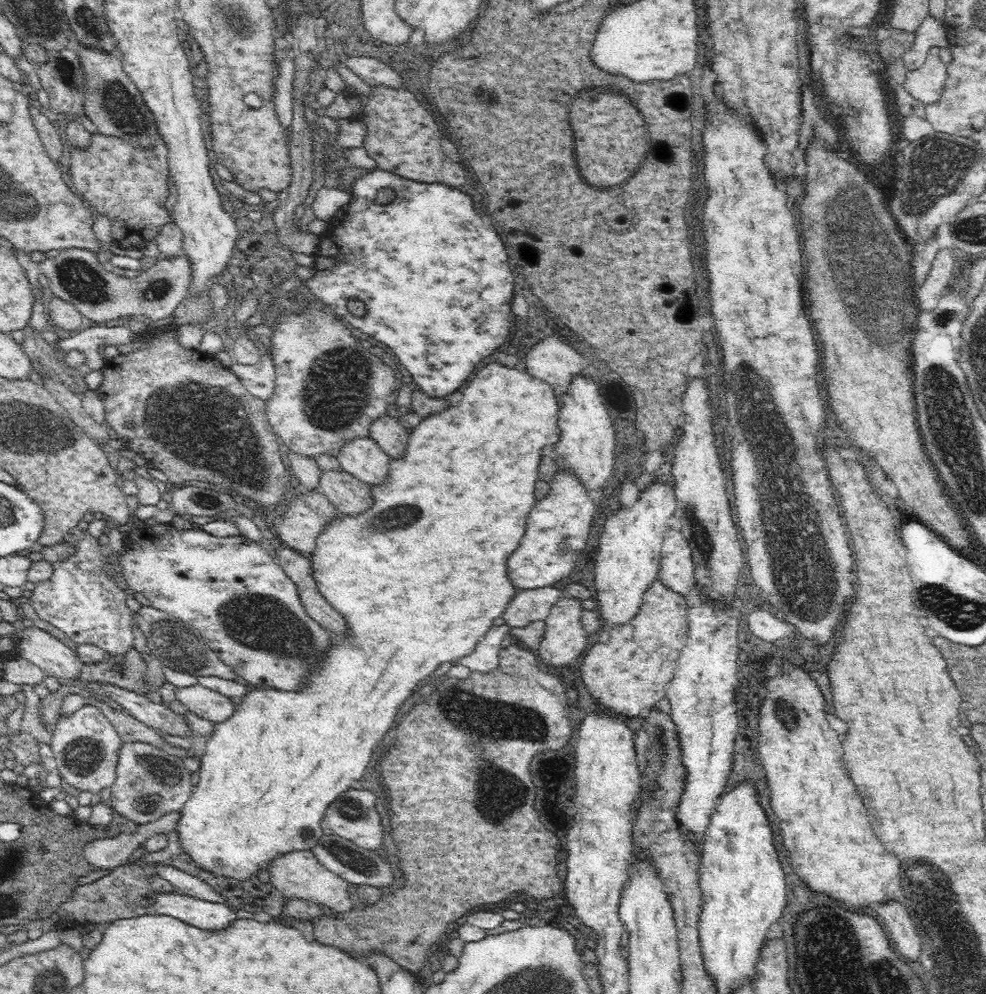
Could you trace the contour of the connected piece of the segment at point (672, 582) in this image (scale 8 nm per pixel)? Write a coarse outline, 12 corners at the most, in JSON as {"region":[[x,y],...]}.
{"region":[[680,531],[662,540],[658,580],[683,597],[695,562]]}

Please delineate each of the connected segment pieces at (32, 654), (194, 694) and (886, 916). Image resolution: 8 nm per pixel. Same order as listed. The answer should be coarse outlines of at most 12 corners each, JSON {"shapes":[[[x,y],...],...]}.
{"shapes":[[[23,628],[17,655],[57,678],[82,663],[67,644]],[[199,683],[176,688],[188,711],[219,723],[236,710],[232,698]],[[896,900],[876,908],[896,952],[920,956],[922,942],[906,908]]]}

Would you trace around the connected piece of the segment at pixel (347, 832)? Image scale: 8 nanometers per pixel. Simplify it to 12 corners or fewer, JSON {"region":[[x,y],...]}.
{"region":[[343,792],[326,809],[322,828],[376,851],[382,825],[376,796]]}

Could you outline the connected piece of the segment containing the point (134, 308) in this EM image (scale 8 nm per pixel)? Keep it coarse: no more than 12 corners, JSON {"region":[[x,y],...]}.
{"region":[[87,248],[38,263],[55,297],[94,325],[151,323],[187,299],[191,262],[162,259],[132,280]]}

